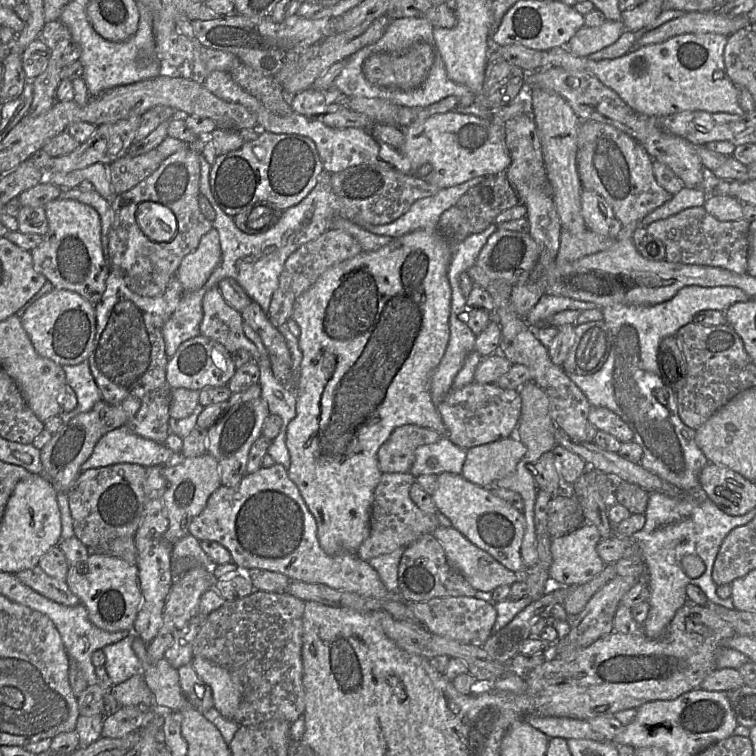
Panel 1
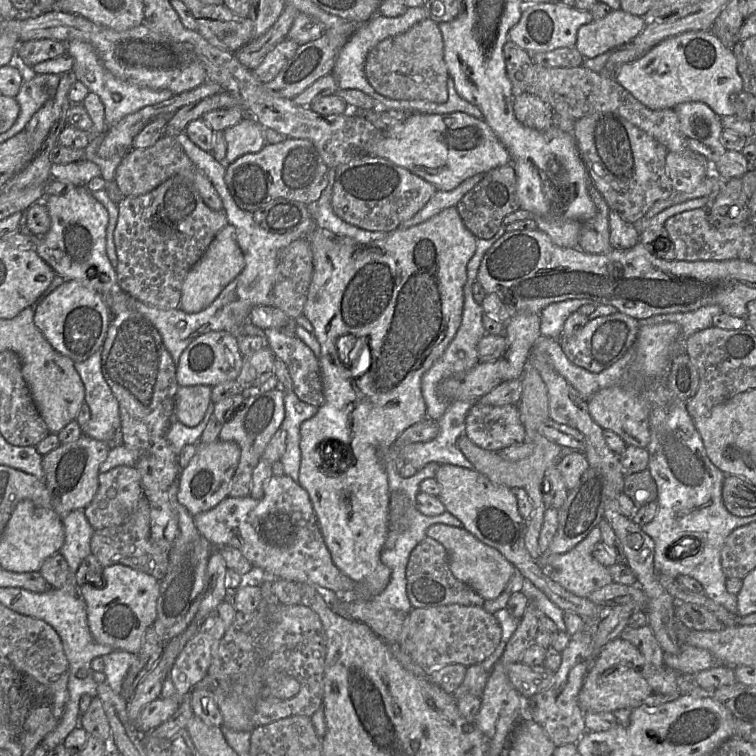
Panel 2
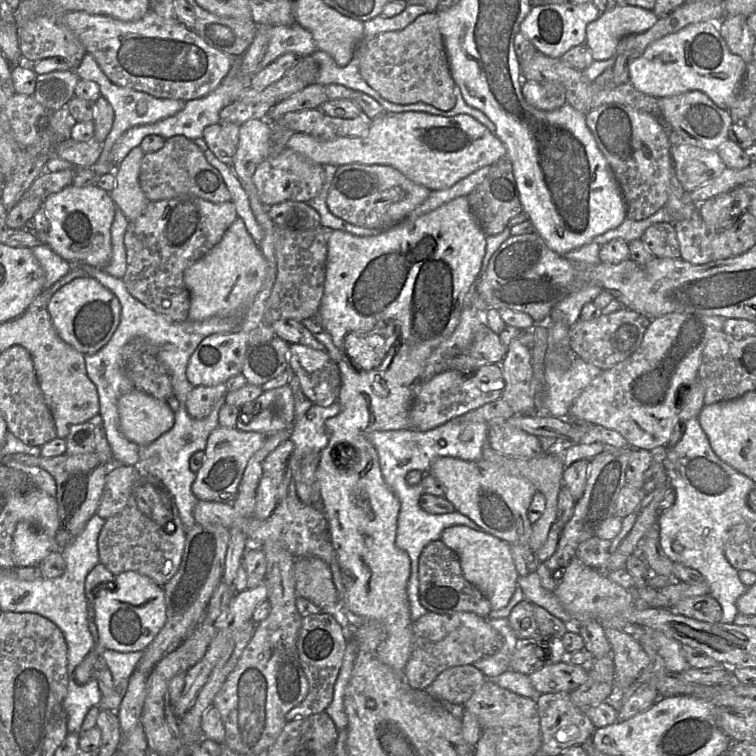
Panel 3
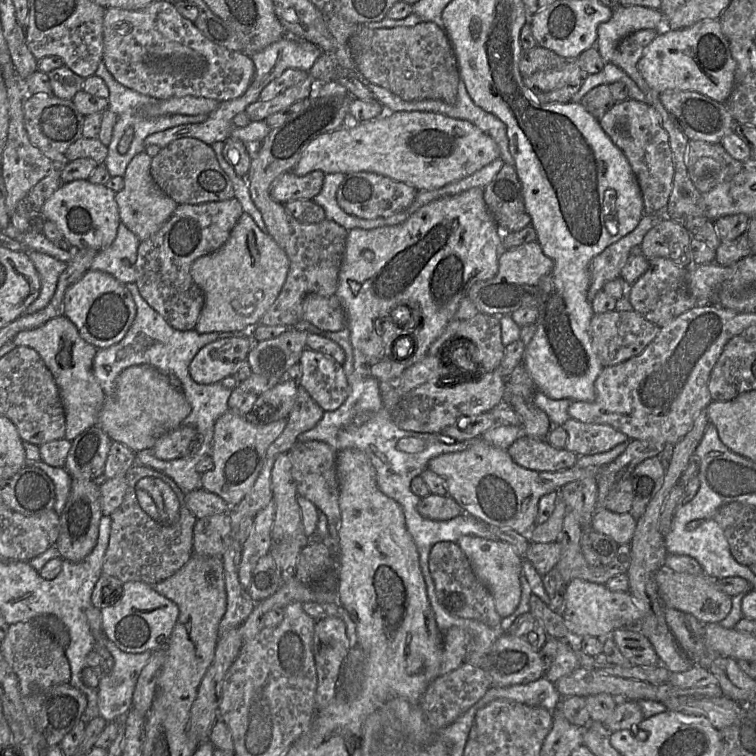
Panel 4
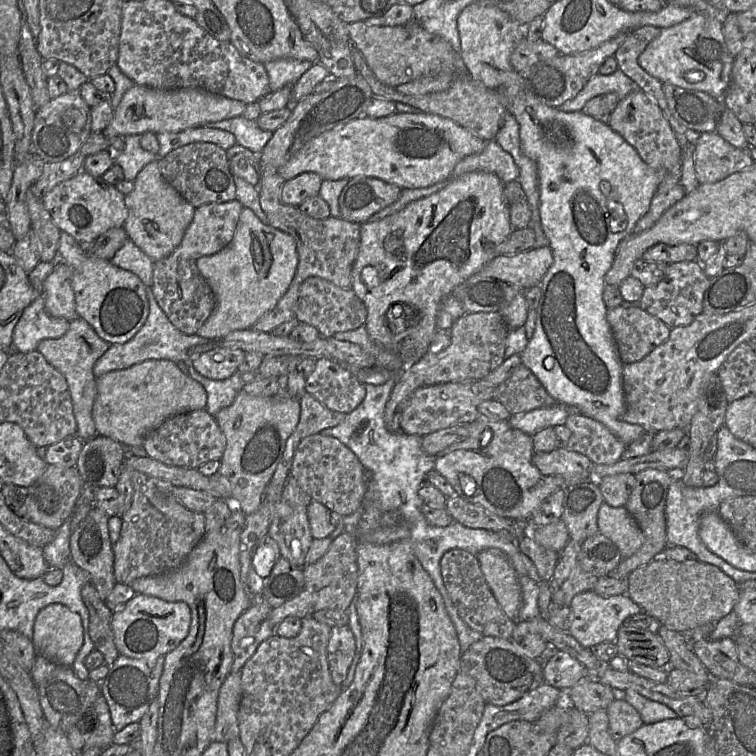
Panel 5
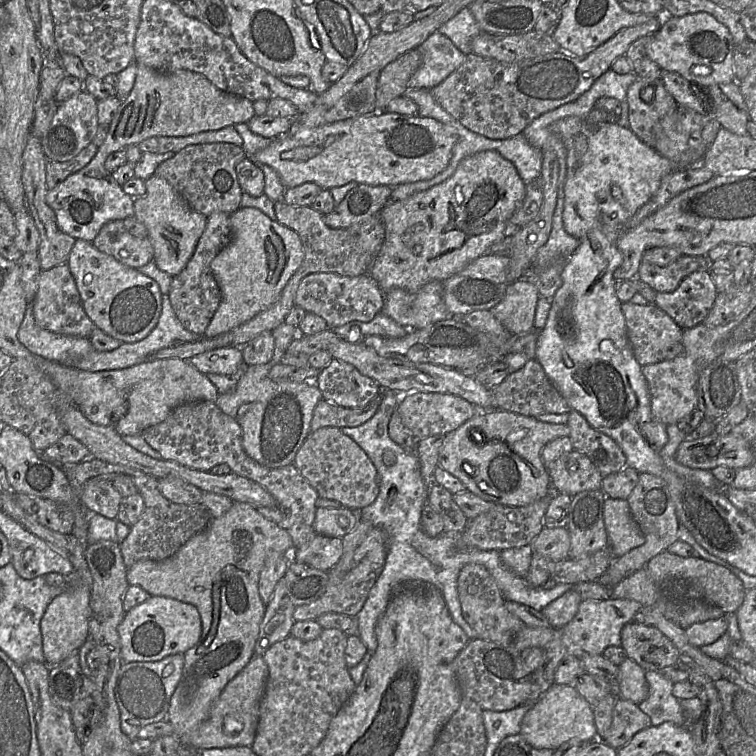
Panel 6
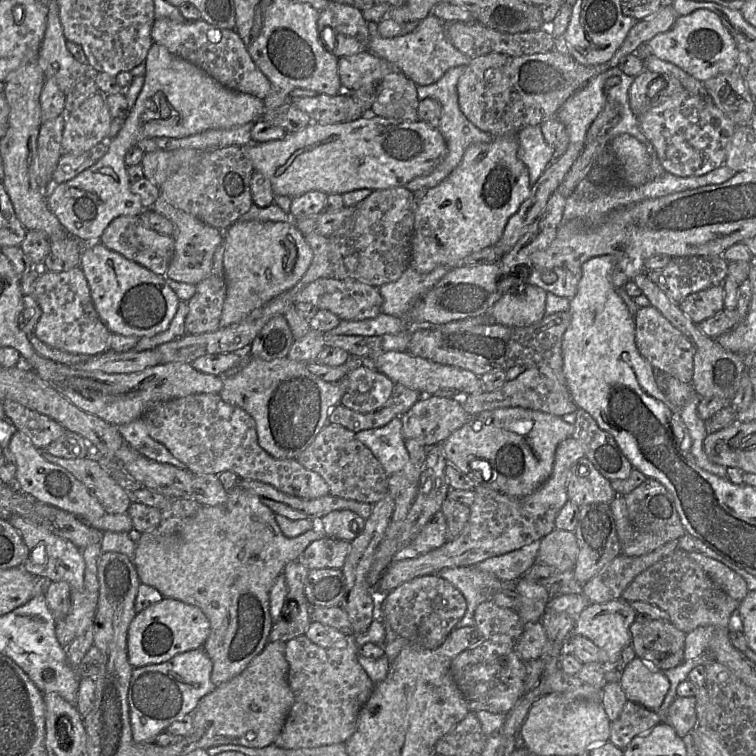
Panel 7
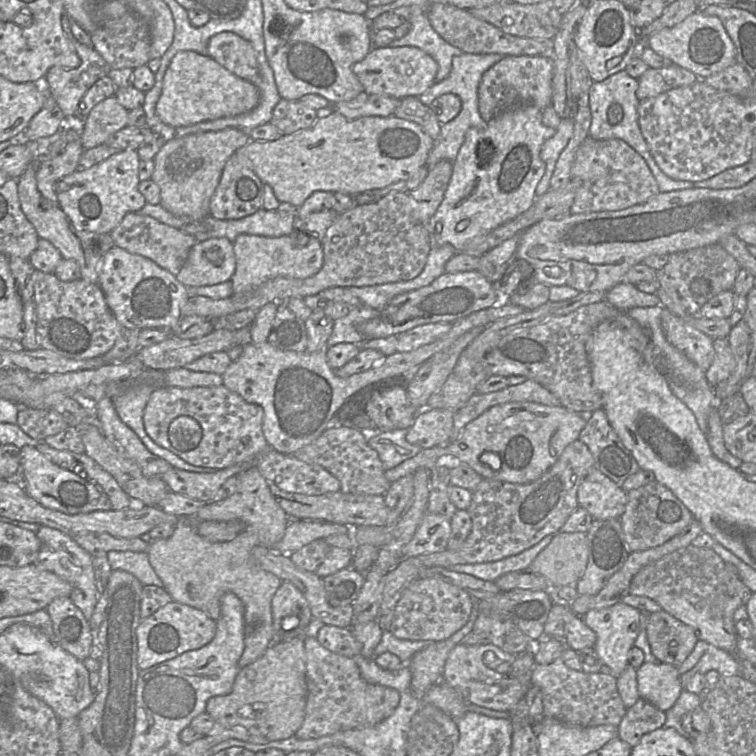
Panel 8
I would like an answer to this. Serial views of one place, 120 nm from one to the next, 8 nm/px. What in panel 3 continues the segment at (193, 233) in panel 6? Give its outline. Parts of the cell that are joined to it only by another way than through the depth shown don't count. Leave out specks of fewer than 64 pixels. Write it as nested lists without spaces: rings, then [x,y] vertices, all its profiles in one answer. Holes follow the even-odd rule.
[[[133,148],[115,170],[115,186],[110,195],[116,205],[129,221],[138,218],[147,208],[148,200],[141,189],[139,173],[143,150]]]

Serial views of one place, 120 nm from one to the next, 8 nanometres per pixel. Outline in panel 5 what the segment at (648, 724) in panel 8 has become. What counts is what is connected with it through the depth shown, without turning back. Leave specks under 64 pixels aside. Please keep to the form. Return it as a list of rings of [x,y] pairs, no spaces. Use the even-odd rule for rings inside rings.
[[[614,699],[607,708],[607,712],[609,731],[617,742],[644,724],[638,711],[626,700]]]

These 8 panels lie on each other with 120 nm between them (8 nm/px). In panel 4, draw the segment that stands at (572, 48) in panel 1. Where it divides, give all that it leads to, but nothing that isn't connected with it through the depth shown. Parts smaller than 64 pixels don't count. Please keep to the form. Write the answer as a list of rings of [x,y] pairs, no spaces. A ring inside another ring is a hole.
[[[619,5],[613,9],[610,20],[599,25],[594,47],[602,59],[610,63],[618,43],[624,37],[644,29],[660,30],[664,21],[665,17],[659,10],[643,6]]]

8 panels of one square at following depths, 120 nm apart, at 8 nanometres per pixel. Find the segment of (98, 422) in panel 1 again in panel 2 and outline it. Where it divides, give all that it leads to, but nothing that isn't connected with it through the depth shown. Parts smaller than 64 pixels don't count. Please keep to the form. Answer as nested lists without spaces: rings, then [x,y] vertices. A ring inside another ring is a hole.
[[[83,434],[78,440],[60,444],[42,458],[45,484],[50,493],[52,508],[61,517],[73,510],[83,510],[94,498],[98,487],[100,465],[109,453],[110,447],[104,441]]]

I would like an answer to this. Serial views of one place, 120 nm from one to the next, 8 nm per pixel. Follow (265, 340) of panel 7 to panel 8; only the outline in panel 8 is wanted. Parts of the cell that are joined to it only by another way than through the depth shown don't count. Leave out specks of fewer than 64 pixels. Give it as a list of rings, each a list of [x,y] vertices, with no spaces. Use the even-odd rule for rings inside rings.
[[[279,302],[267,342],[281,350],[306,351],[308,337],[305,321],[290,311],[286,302]]]

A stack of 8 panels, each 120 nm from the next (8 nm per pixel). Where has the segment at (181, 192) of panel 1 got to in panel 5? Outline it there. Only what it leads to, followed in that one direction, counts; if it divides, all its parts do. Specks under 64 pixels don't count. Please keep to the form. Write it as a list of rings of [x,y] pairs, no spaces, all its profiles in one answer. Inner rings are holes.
[[[237,199],[196,208],[181,243],[169,256],[153,263],[152,293],[169,321],[187,335],[198,332],[216,305],[216,298],[210,285],[196,266],[197,259],[213,255],[230,244],[242,209],[243,206]]]

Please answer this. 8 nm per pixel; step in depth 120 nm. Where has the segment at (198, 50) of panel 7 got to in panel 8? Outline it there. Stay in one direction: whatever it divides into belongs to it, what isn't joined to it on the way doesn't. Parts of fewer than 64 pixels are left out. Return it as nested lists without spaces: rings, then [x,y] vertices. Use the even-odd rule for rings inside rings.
[[[221,32],[210,38],[207,56],[234,75],[254,84],[259,73],[252,45],[233,32]]]

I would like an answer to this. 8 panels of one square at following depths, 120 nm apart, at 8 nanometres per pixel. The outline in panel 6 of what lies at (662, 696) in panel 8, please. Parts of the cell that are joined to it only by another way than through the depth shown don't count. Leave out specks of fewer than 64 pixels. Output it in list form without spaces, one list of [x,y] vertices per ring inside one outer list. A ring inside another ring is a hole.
[[[628,657],[618,667],[620,696],[638,705],[649,694],[649,686],[645,678],[646,671]]]

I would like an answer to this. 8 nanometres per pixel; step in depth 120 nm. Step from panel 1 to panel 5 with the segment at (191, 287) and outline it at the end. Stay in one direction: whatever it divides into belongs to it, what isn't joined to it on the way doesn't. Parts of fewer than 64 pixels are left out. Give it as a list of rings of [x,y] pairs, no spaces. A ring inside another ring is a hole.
[[[243,207],[230,244],[213,255],[197,259],[196,266],[210,285],[216,305],[196,334],[209,340],[220,340],[233,331],[250,329],[285,294],[297,264],[294,238],[263,224],[251,209]]]

